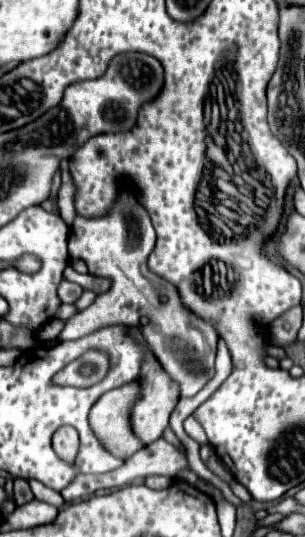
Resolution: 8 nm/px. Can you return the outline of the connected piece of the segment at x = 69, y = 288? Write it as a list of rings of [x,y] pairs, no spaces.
[[[63,280],[61,286],[59,286],[59,296],[65,304],[75,302],[81,296],[81,292],[83,292],[83,288],[79,284],[73,284],[73,282],[67,282],[67,280]]]

